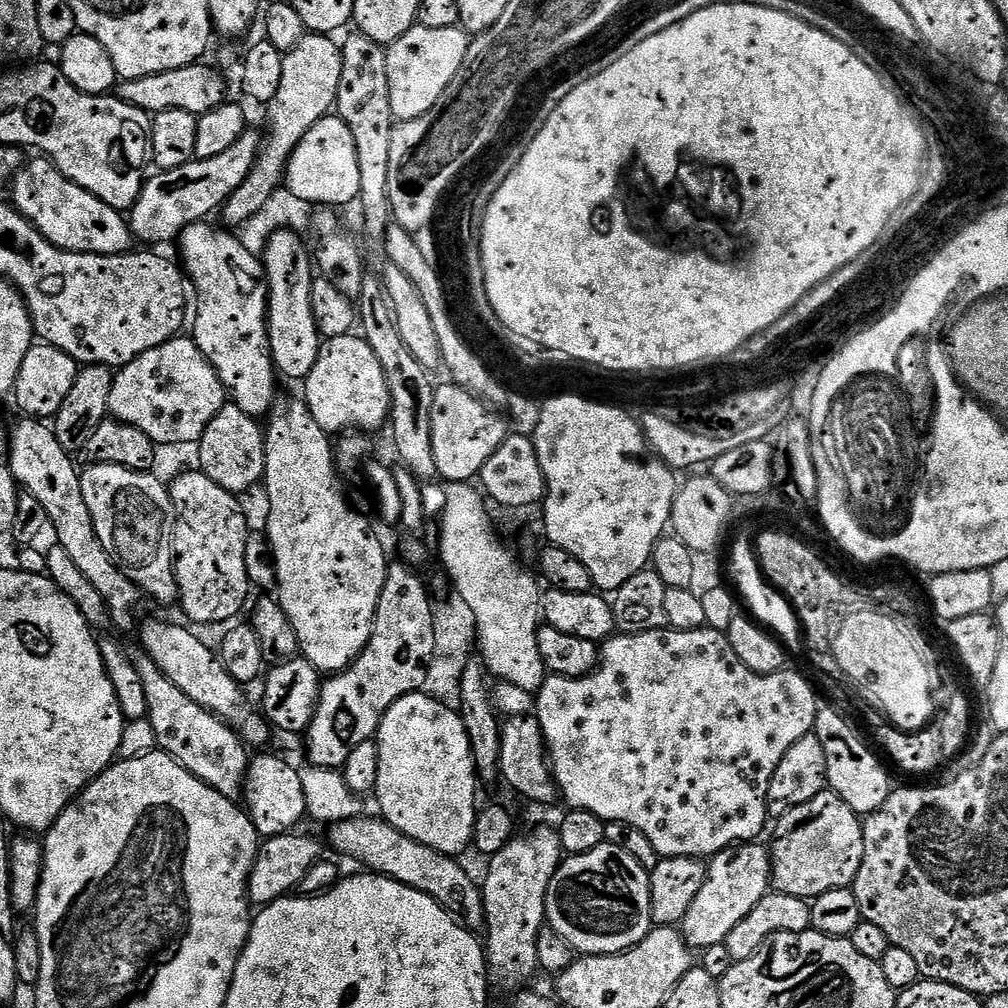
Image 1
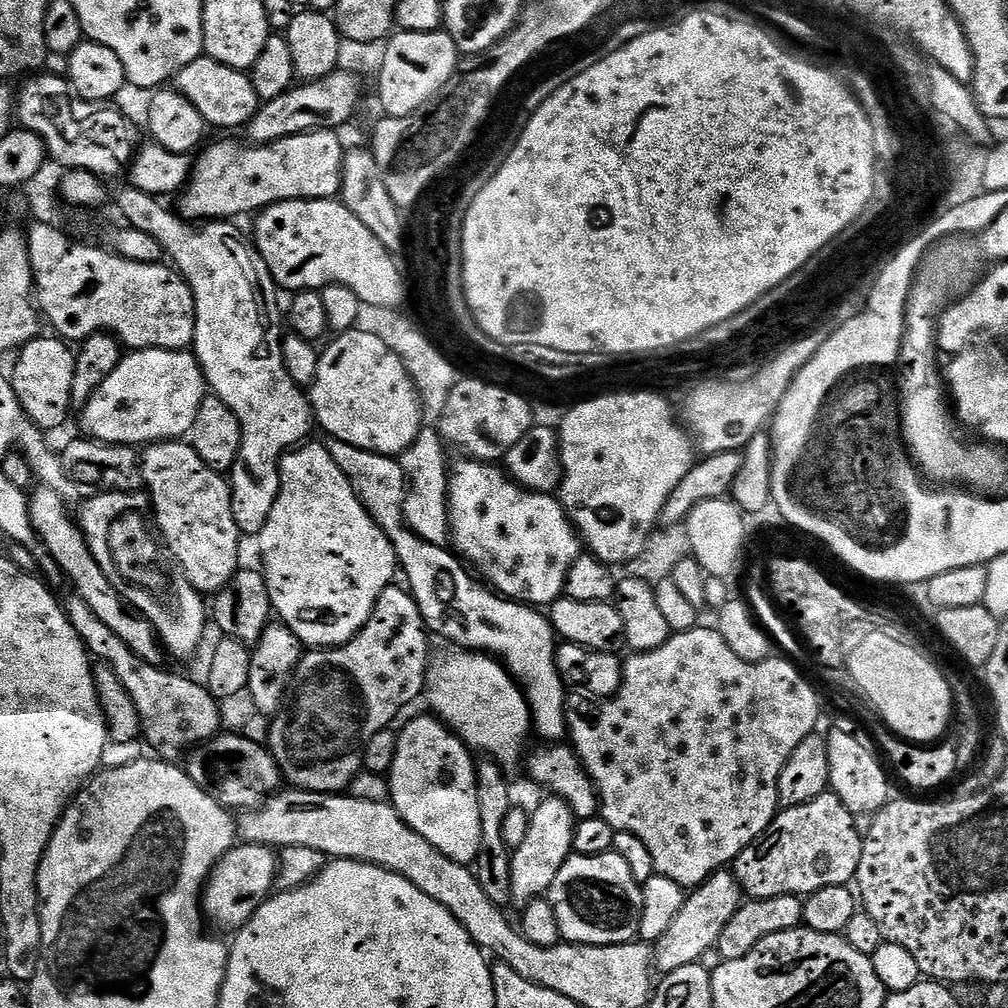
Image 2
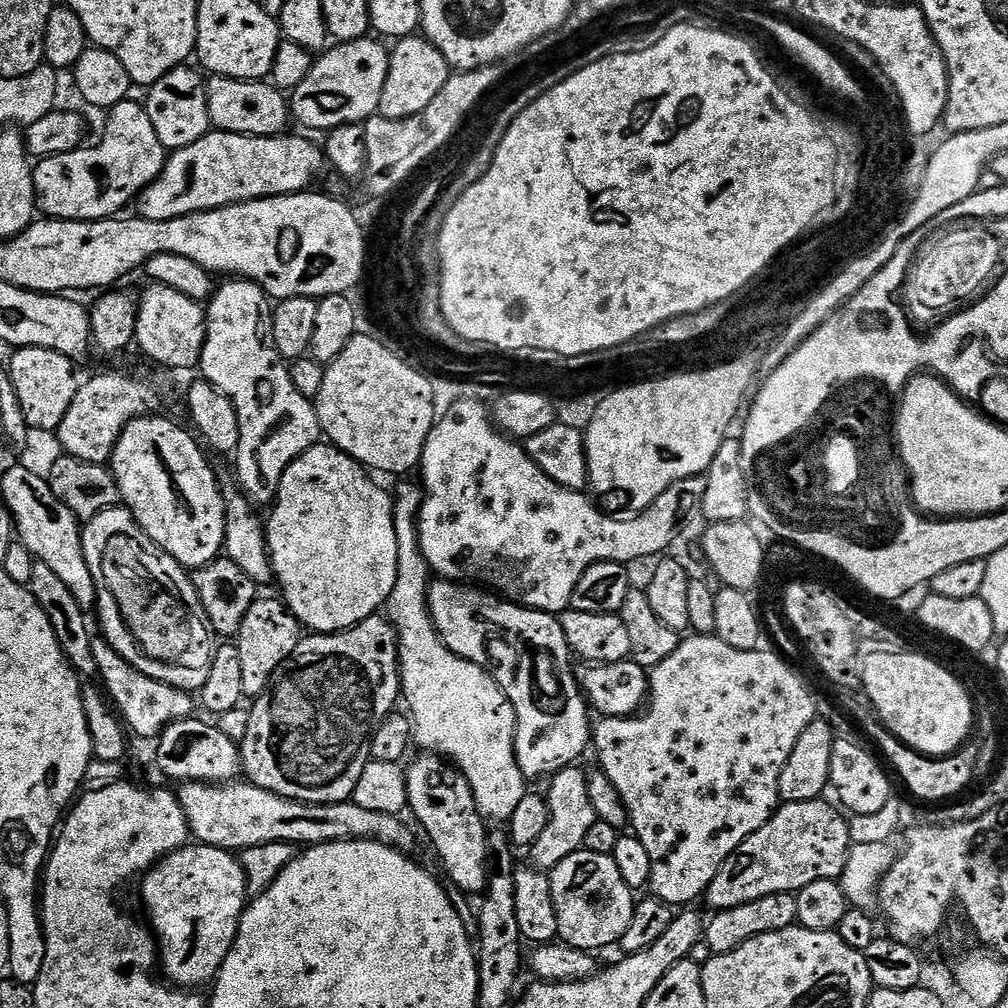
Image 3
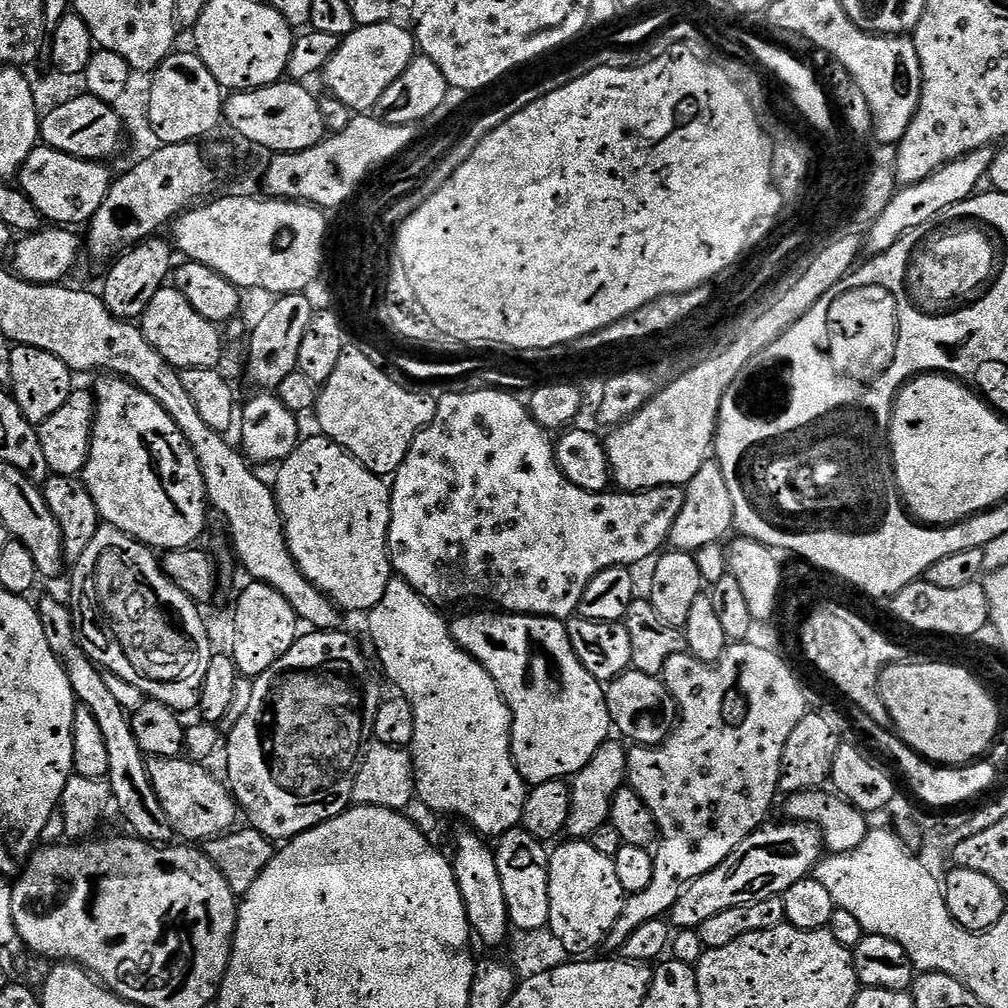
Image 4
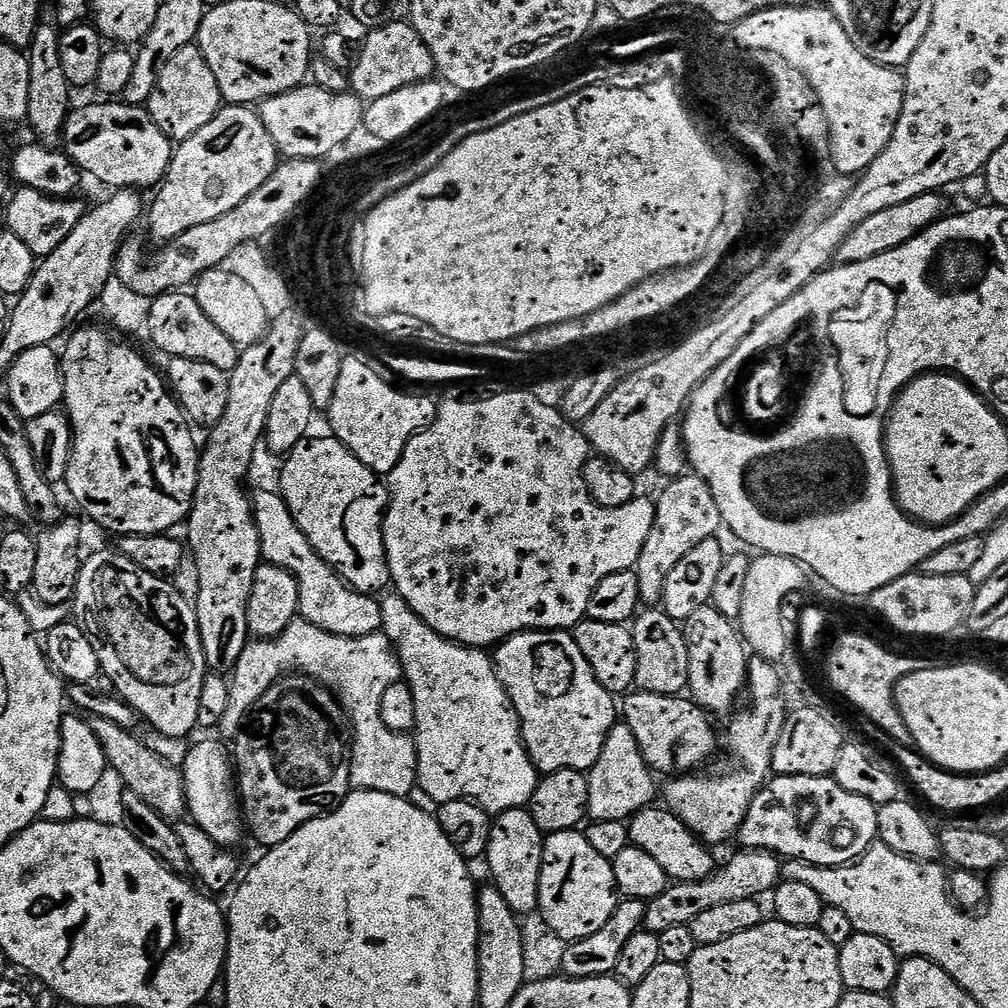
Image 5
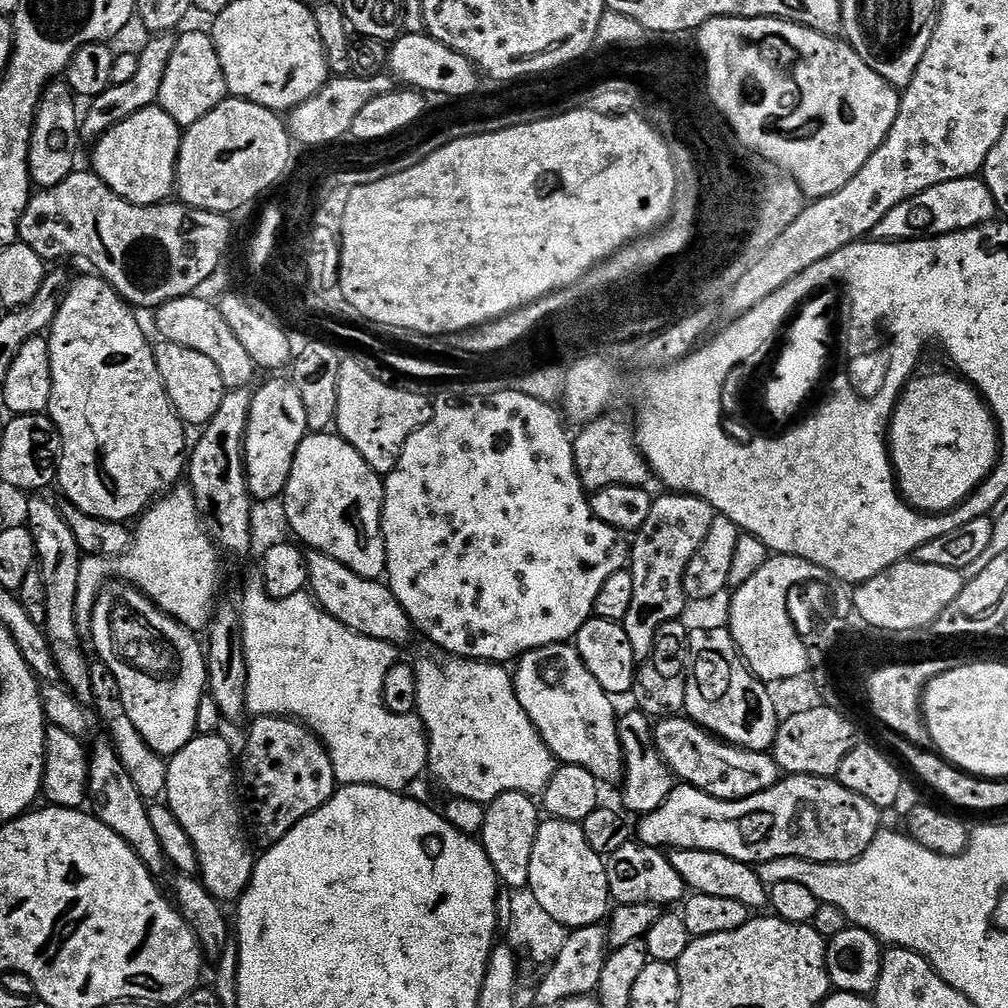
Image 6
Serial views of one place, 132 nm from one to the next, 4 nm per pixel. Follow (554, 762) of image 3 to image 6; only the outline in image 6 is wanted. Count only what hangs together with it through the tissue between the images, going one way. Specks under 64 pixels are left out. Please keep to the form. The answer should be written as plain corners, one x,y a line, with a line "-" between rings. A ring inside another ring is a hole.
571,643
542,646
521,656
514,668
514,683
522,710
526,710
530,722
534,722
538,734
560,764
582,766
605,785
619,785
623,781
624,762
616,751
620,739
613,697
598,686
594,674
586,670
586,662
582,662

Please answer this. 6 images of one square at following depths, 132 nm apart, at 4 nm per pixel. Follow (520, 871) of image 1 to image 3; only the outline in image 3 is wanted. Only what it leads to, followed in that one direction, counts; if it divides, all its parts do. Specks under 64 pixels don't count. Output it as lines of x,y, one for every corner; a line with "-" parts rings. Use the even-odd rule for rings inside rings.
580,766
564,768
561,772
555,772
547,781
548,792
546,799
550,810
550,822
546,830
538,837
530,849
531,867
537,870
551,870
558,867
570,854
581,851
586,842
586,834
590,826
594,826
597,820
594,802
590,802
590,790
588,789
587,771
583,772

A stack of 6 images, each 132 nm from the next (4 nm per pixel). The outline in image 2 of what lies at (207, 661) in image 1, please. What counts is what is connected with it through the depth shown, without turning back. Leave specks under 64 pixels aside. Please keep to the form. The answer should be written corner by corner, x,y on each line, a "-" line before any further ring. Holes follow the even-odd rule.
37,487
30,496
28,509
34,522
34,530
40,535
40,540
46,546
46,550
58,562
58,566
64,571
67,583
77,594
98,614
138,658
142,658
151,664
163,665
166,660
166,653
161,645
160,637
152,629
152,624
145,616
137,613
136,609
130,608
128,603
110,586
110,582
102,574
102,566
94,558
94,554
88,549
88,542
84,539
84,534
80,530
79,523
68,517
68,508
65,497
59,496
53,488

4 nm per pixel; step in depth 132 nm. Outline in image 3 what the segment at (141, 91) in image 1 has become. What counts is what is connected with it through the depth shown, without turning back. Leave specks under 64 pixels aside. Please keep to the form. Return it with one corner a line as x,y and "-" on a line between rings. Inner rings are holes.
212,76
207,85
208,109
213,129
243,136
278,136
289,131
290,100
275,84

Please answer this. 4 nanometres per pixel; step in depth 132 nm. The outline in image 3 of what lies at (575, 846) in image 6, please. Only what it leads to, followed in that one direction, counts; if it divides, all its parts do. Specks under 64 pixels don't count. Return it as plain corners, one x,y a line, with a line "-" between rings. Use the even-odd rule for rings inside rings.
583,850
570,854
570,858
566,858
558,867
551,869
550,879
552,882
552,893
554,894
554,910
558,914
558,937
563,943
569,944
572,948
577,948
583,952
599,953
599,948
608,948
619,945
622,934
626,934
626,929
630,927
630,918
634,918
634,910
636,909
637,897
634,895
634,889
626,886
626,882
622,882
622,873
618,871
618,866
614,862
612,856
606,854
590,854

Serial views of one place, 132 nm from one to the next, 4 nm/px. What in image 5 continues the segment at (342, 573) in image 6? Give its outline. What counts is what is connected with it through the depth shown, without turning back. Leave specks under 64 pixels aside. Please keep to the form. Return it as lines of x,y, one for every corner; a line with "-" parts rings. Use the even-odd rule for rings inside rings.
279,491
260,492
251,497
252,513
256,516
258,538
260,539
260,555
274,566
282,566
294,574
298,582
300,595
299,619
310,622
330,634
338,634
346,638
362,638
382,629
382,610
380,600
375,595
360,592
343,580
326,561
310,546
306,534
294,522
290,510
286,506

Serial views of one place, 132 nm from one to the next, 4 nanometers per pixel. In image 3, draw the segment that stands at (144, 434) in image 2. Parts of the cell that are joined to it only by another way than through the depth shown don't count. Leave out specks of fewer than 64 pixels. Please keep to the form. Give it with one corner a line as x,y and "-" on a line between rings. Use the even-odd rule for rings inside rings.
104,372
77,387
74,402
70,402
70,410
66,410
66,418
62,418
54,436
64,447
61,448
63,455
82,458
82,462
107,465
122,430
126,430
129,422
139,416
159,413
163,404
164,396
154,381
127,376
124,372

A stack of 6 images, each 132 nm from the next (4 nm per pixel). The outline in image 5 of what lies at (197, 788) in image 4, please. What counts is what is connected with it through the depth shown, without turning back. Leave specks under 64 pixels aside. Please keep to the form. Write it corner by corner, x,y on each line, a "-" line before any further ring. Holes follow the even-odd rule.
97,716
91,717
90,723
94,734
98,736
98,742
102,742
102,750
106,750
109,768
118,770
127,791
142,798
142,802
146,802
146,806
150,806
163,820
183,821
188,810
183,771
154,754
140,736
135,736
135,731
114,726
114,722
106,722
106,718

